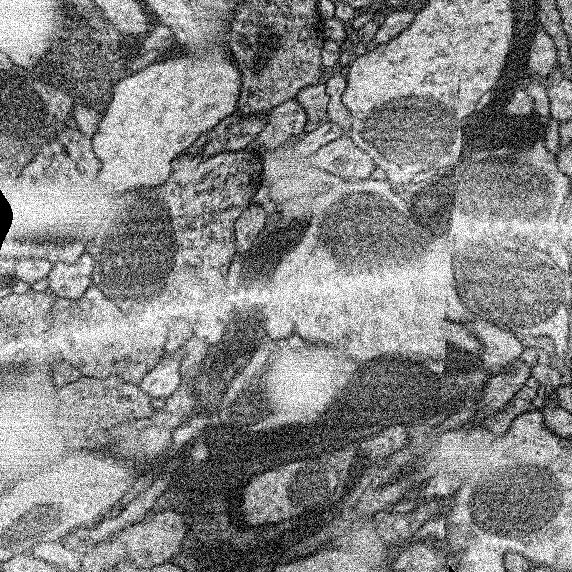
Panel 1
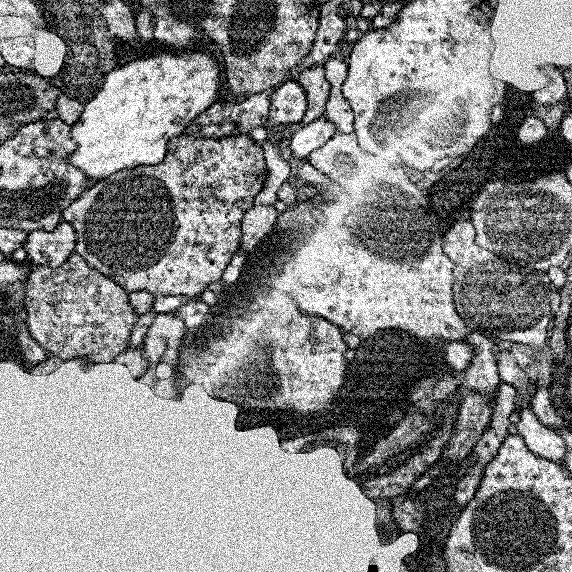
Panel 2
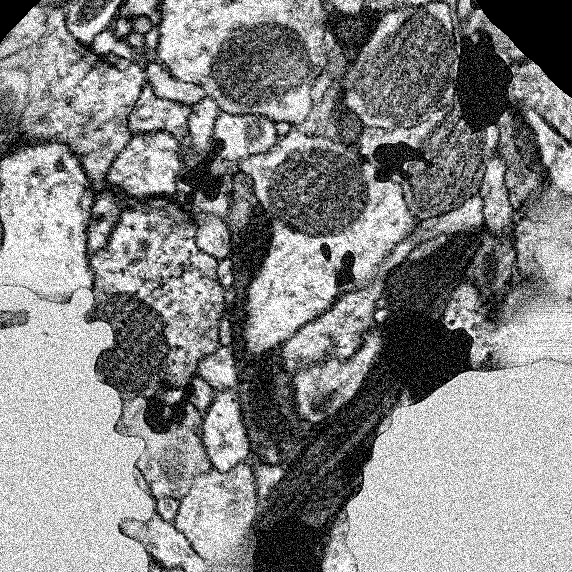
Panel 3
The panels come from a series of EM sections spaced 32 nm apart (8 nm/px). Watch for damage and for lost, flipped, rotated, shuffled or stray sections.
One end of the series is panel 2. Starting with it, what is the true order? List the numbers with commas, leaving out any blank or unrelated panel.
2, 1, 3

